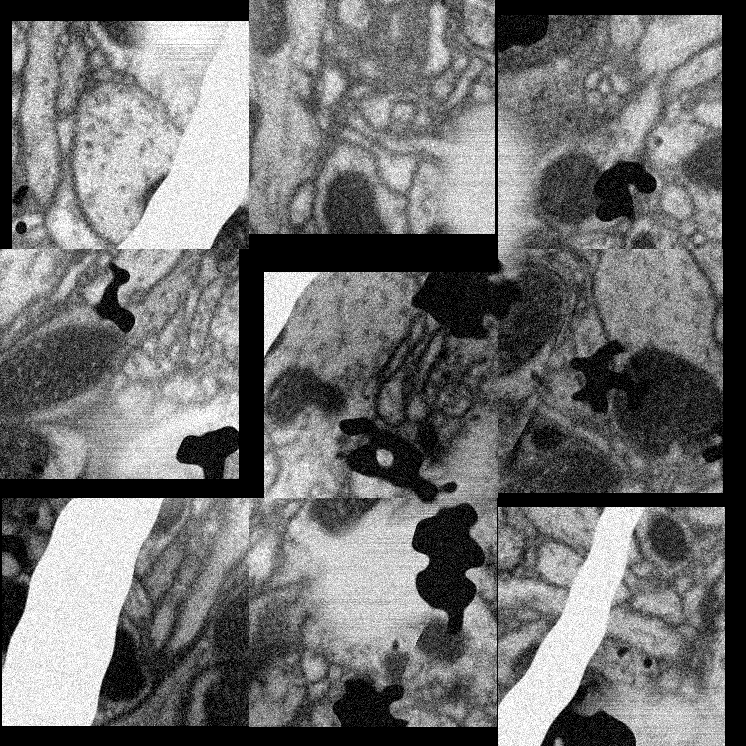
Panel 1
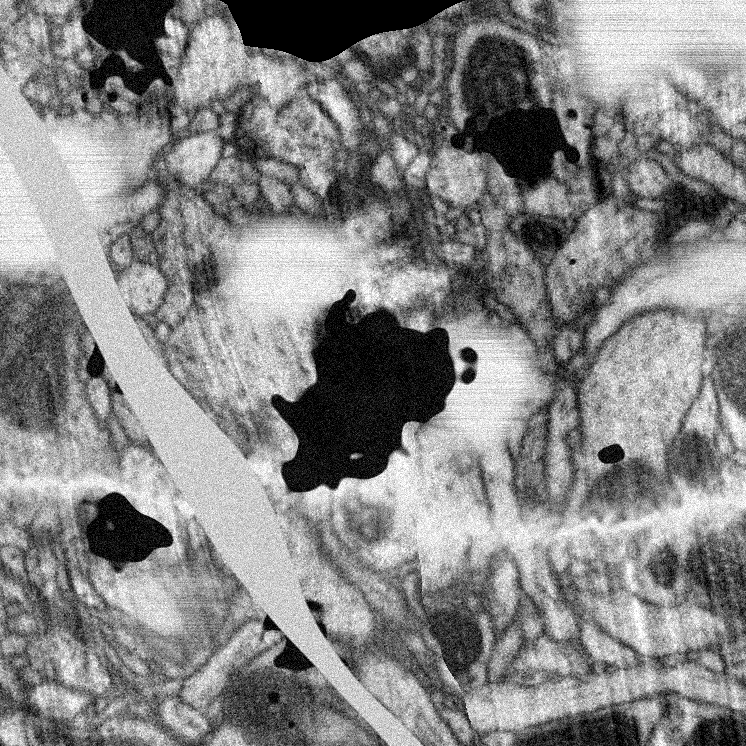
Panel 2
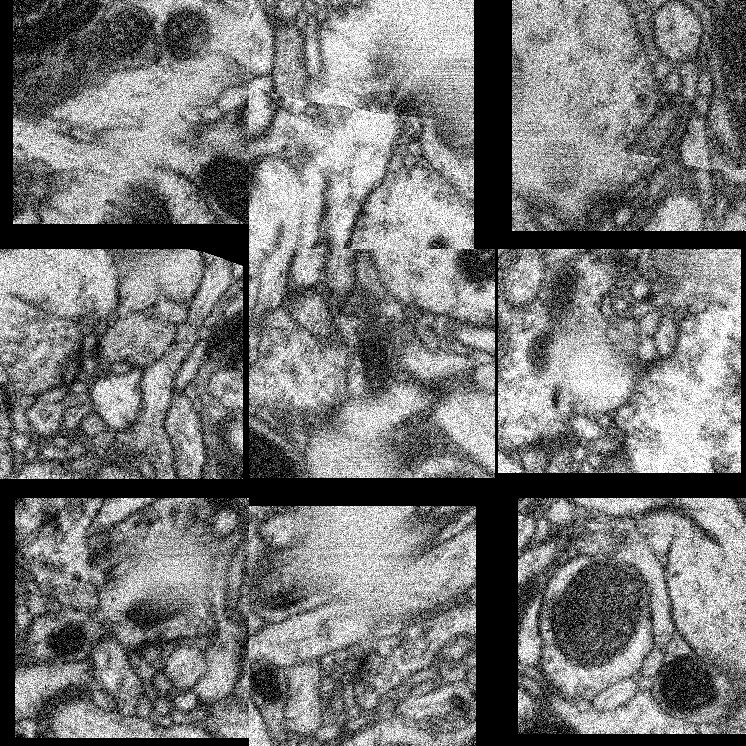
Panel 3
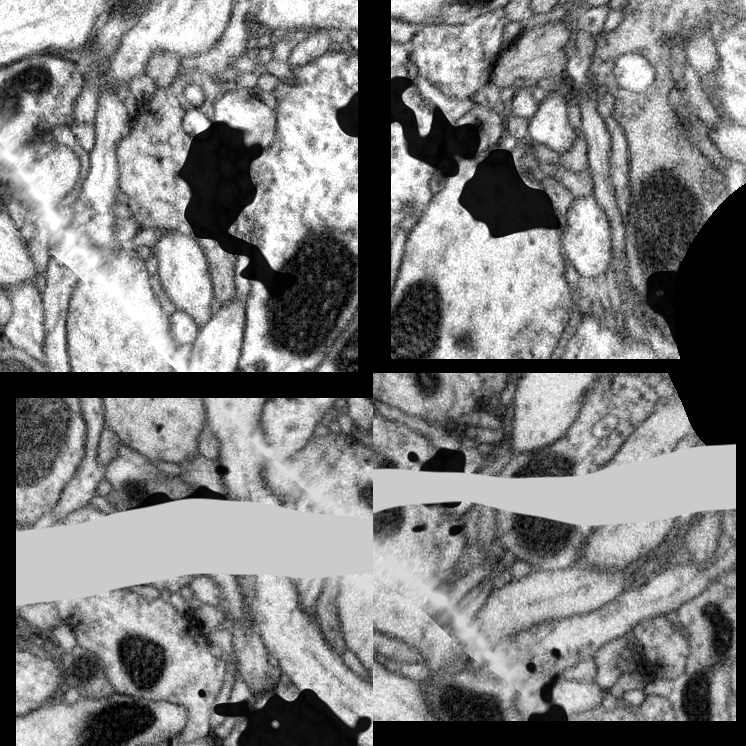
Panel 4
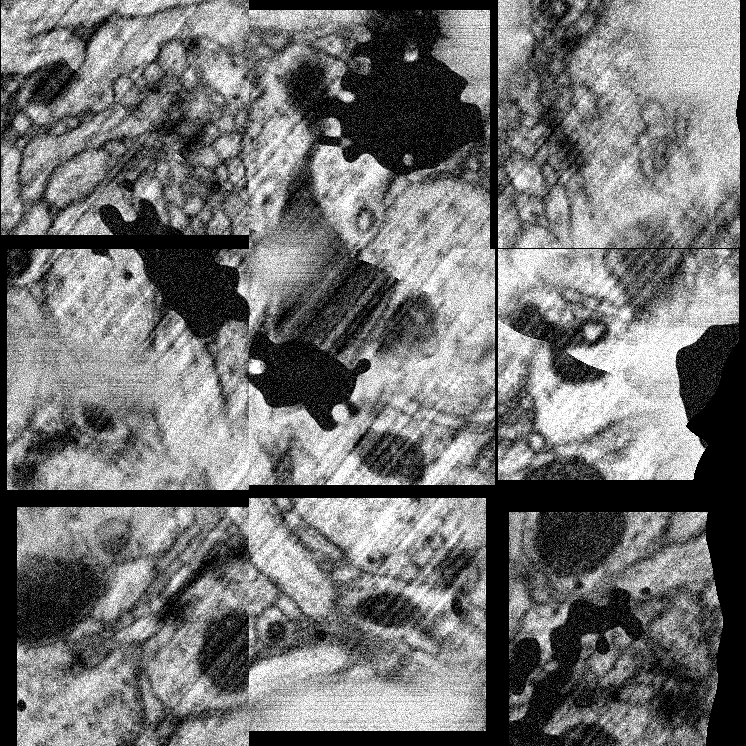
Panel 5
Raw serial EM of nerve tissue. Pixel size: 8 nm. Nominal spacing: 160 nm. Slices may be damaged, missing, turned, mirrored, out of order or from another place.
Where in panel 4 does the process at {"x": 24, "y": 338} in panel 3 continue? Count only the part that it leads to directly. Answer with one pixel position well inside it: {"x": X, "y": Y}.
{"x": 460, "y": 59}

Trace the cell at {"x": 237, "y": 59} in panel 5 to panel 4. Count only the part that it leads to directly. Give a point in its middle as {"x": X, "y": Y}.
{"x": 244, "y": 122}

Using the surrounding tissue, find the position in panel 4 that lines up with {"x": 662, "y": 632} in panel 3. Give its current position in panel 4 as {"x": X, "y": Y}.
{"x": 100, "y": 439}

